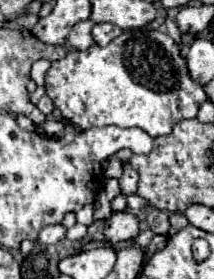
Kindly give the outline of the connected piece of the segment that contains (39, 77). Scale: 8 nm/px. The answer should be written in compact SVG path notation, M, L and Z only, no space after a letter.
M38 59L32 65L32 81L36 83L36 91L30 95L30 101L32 103L36 103L44 95L44 73L46 73L48 67L50 67L50 61L48 59Z

